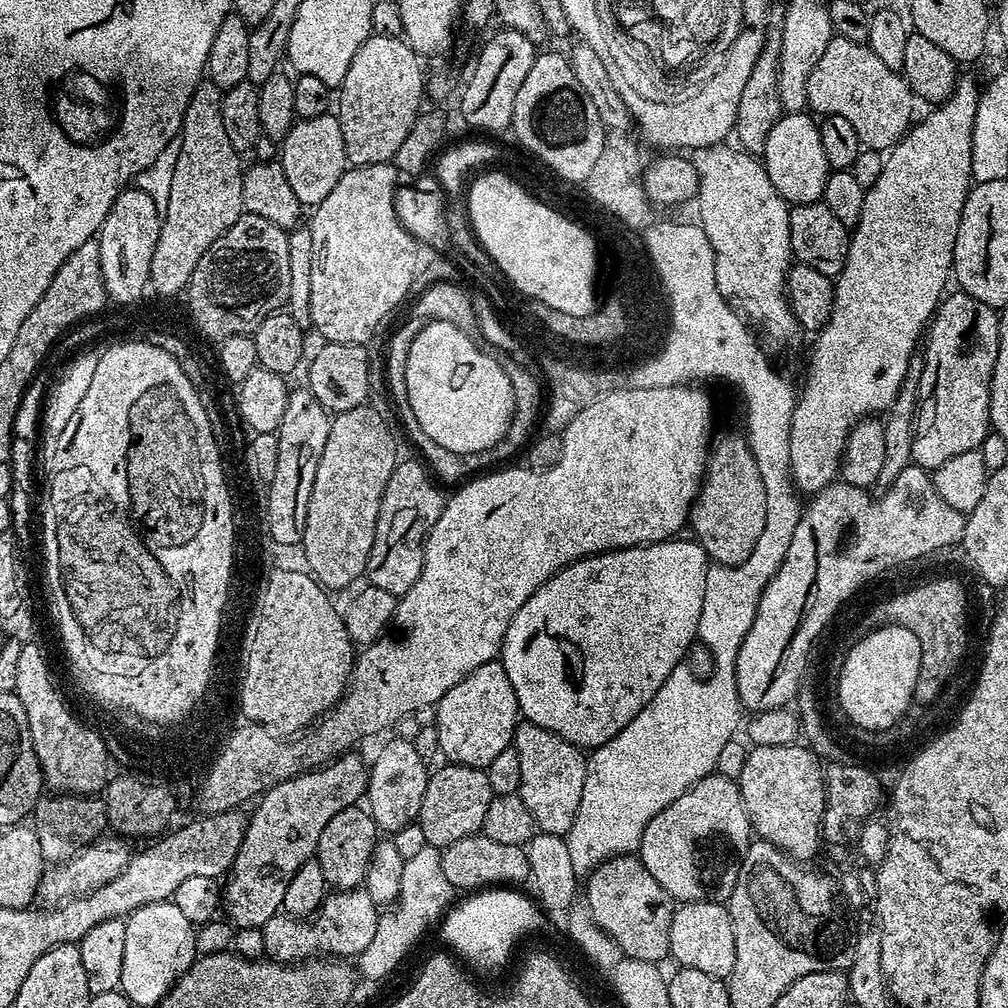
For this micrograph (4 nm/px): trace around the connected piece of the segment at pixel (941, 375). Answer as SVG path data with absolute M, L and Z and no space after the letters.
M959 290L945 295L941 305L932 317L927 329L928 349L924 352L924 369L920 372L918 383L919 405L916 409L911 463L915 467L931 470L942 466L949 458L966 454L966 450L977 450L980 443L988 437L990 425L990 386L994 374L994 362L998 362L998 334L1000 333L1000 314L997 309L970 298L970 294Z

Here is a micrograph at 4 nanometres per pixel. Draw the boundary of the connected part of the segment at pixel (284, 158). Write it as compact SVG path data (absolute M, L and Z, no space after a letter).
M332 114L309 120L297 119L283 138L278 159L286 170L286 182L290 182L294 194L298 194L301 205L320 204L322 198L326 198L326 194L338 186L338 178L342 178L349 167L339 119Z

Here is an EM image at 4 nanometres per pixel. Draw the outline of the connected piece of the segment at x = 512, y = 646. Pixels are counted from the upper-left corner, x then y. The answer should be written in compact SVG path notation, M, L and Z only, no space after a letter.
M673 538L664 540L661 544L649 544L647 546L637 546L634 548L618 548L610 552L602 552L594 556L585 556L582 560L575 560L573 564L568 564L562 571L557 572L555 576L545 582L532 597L524 603L518 610L518 614L514 614L514 618L510 622L510 626L506 630L506 638L504 646L500 650L499 659L506 670L506 678L510 678L510 686L514 686L516 691L516 701L520 707L520 716L525 720L529 720L531 724L542 726L546 730L550 730L554 734L558 734L563 740L568 740L571 744L575 744L581 750L591 750L600 748L606 742L610 742L610 738L614 738L623 730L636 715L650 702L650 698L654 698L654 694L658 694L658 690L662 686L662 682L666 682L666 678L670 678L670 674L682 663L685 659L684 655L688 652L688 647L698 640L700 630L700 619L702 618L702 598L706 598L706 574L710 567L710 561L707 552L695 539L680 540L681 538Z

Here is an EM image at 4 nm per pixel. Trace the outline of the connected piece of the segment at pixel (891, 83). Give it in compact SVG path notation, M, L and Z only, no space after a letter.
M840 35L829 42L826 54L822 54L822 58L818 58L808 79L807 107L813 108L813 110L811 109L813 113L820 112L821 117L846 118L846 122L850 122L850 126L854 126L861 145L873 152L887 153L895 148L897 142L912 127L914 123L912 103L914 103L912 88L897 69L886 66L886 62L882 62L882 58L878 58L878 54L874 54L874 50L869 48L867 43L855 44L854 41L847 40L846 37Z

